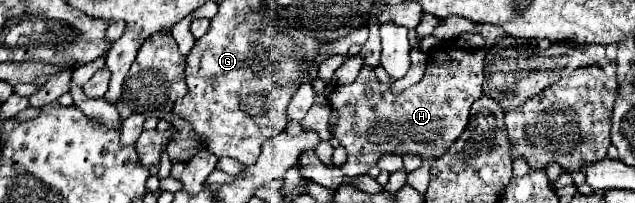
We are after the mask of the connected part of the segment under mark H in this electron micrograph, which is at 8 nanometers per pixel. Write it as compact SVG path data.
M478 23L474 33L484 39L482 47L462 37L440 43L428 53L430 57L424 79L402 93L392 93L390 85L380 83L374 67L362 67L354 83L334 85L330 89L328 103L338 115L332 133L348 153L348 159L342 165L344 173L360 175L364 173L364 167L374 167L380 155L388 151L396 155L410 153L420 155L422 159L436 159L450 149L450 145L466 129L472 103L482 97L484 59L488 49L492 49L500 39L508 37L502 27L488 23Z

